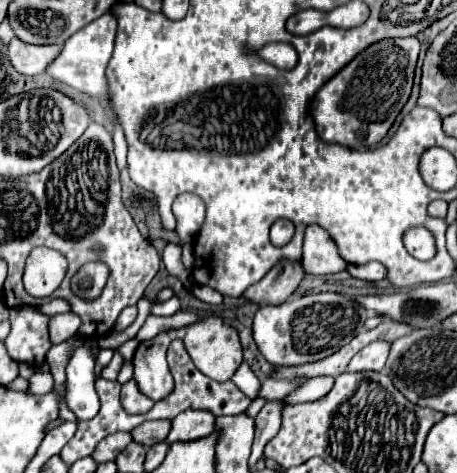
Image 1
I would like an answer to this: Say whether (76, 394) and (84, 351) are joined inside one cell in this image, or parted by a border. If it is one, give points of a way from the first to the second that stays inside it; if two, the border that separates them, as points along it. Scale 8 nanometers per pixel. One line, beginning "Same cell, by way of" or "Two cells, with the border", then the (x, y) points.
Same cell, by way of (81, 373)

